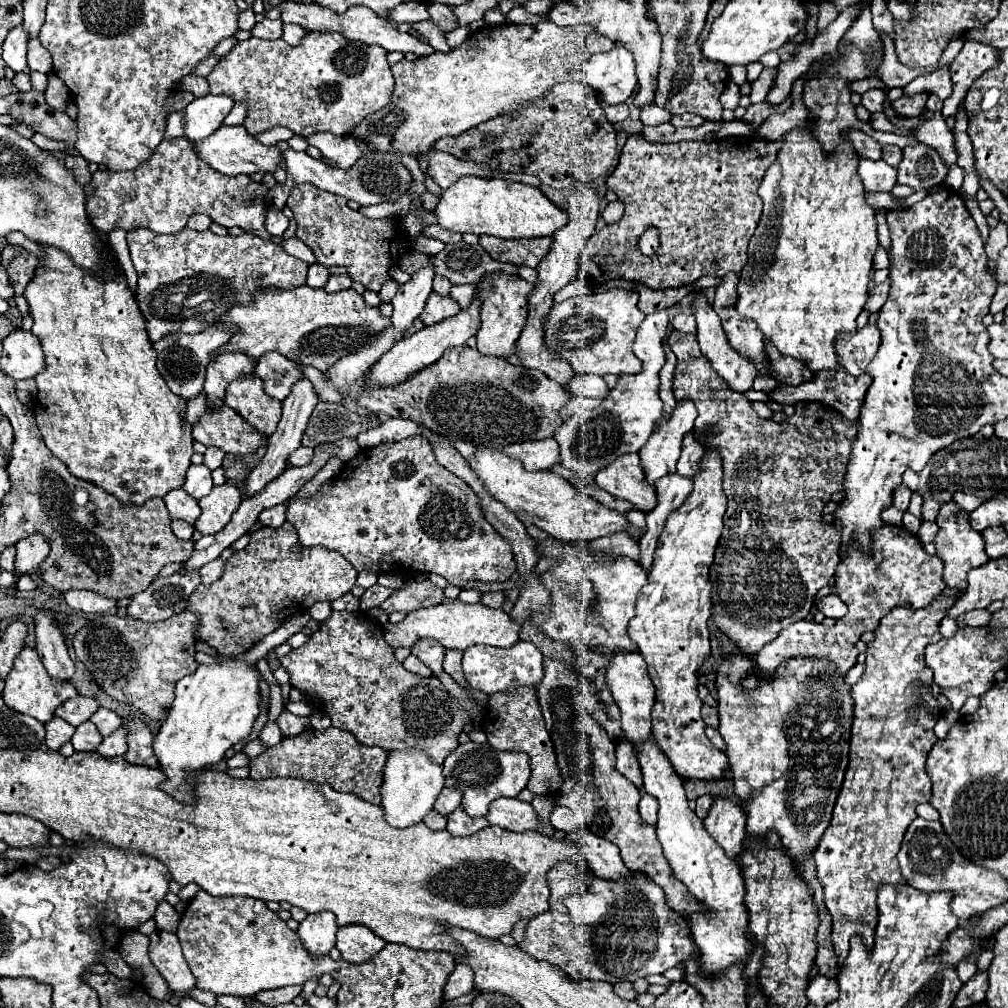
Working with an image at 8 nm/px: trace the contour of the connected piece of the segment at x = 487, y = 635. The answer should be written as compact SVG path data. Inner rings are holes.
M448 601L440 603L434 607L422 607L416 609L414 613L408 613L404 621L400 623L388 623L384 625L384 639L388 645L396 647L412 647L420 639L434 639L446 649L458 649L464 651L472 645L484 643L484 645L494 645L494 647L510 647L518 643L518 623L510 619L510 615L502 613L500 609L490 609L482 603L468 605L462 601Z

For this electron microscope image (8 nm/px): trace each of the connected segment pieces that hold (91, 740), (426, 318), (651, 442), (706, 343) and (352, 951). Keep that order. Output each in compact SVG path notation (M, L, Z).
M84 721L76 733L72 735L72 745L76 751L86 751L86 753L92 753L96 751L96 747L102 743L102 735L98 733L96 725L90 723L90 721Z
M430 293L420 319L426 327L430 327L430 325L436 325L448 317L454 317L458 311L460 311L460 307L452 297L442 297L442 295Z
M684 401L676 405L670 417L658 421L658 427L650 435L646 447L642 447L640 451L640 459L642 459L642 467L648 483L654 483L656 479L676 471L682 439L686 433L694 429L696 417L698 417L698 411L694 403Z
M694 293L694 299L696 301L692 303L692 313L696 315L696 321L698 321L698 343L700 343L702 353L710 359L714 371L730 385L730 389L746 393L756 379L758 369L750 363L750 359L746 359L744 355L738 355L738 351L734 351L734 347L730 347L726 343L726 333L722 331L722 323L718 319L716 311L706 303L706 297L700 295L700 293Z
M346 925L338 927L336 933L336 947L342 955L342 959L350 963L364 963L372 955L376 955L386 943L376 937L370 929L364 925Z

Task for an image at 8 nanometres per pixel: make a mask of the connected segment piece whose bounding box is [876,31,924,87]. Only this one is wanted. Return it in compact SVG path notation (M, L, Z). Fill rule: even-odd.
M878 31L881 39L884 43L884 63L882 63L882 69L878 69L878 79L886 81L888 87L904 87L906 83L910 83L914 77L922 75L924 71L918 71L918 69L910 69L906 65L902 65L898 59L896 59L896 51L894 51L893 39L885 32Z

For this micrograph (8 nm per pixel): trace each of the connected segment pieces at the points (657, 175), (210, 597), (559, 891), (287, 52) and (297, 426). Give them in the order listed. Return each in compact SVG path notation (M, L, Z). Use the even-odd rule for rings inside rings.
M630 135L614 173L608 177L608 189L618 193L618 199L626 205L622 219L614 225L604 225L594 231L584 251L578 257L578 277L594 285L606 285L608 281L628 279L650 289L662 291L668 287L682 287L698 281L704 275L724 277L726 273L740 273L746 265L748 241L758 227L762 215L762 199L758 197L758 185L764 171L774 163L776 151L782 141L766 141L760 137L742 139L712 139L712 141L682 141L672 145L652 145L642 135ZM646 227L656 227L660 233L658 251L648 257L642 255L638 239Z
M284 523L282 527L262 527L250 533L250 543L242 551L234 551L234 555L224 563L222 577L212 585L198 585L190 595L188 611L200 615L198 639L212 645L220 655L240 655L258 643L264 635L276 631L288 617L294 613L308 611L318 601L334 601L348 593L356 583L356 569L336 551L326 547L302 547L298 543L298 533L292 523Z
M558 863L548 871L548 881L550 881L550 899L548 899L550 909L530 919L522 941L522 949L530 953L536 961L548 961L577 981L581 979L598 981L600 979L598 969L614 969L614 983L620 983L620 981L636 981L640 977L648 977L654 973L664 973L666 969L678 967L688 957L694 955L694 943L690 941L690 929L686 927L688 923L666 905L664 891L656 883L652 883L646 875L632 873L628 879L606 881L600 877L586 877L572 863Z
M306 33L298 47L292 47L282 39L264 41L252 37L248 41L240 41L228 55L220 59L216 69L206 79L210 83L210 93L230 95L234 101L248 103L248 117L244 121L244 127L250 135L280 125L292 129L302 137L318 131L328 131L332 135L350 135L354 127L360 125L370 113L390 103L394 89L394 77L386 61L386 51L376 45L352 43L338 33Z
M304 377L300 379L294 387L292 387L292 393L282 401L282 419L278 423L278 429L276 433L270 437L268 441L268 449L266 449L266 455L264 459L260 461L260 465L248 475L246 479L246 491L248 491L248 497L254 497L254 493L262 491L264 485L268 485L272 479L276 479L284 469L286 469L286 459L292 451L296 451L300 447L300 441L302 441L302 435L306 431L306 423L312 415L312 409L316 407L318 403L318 395L314 395L314 387L312 383Z

